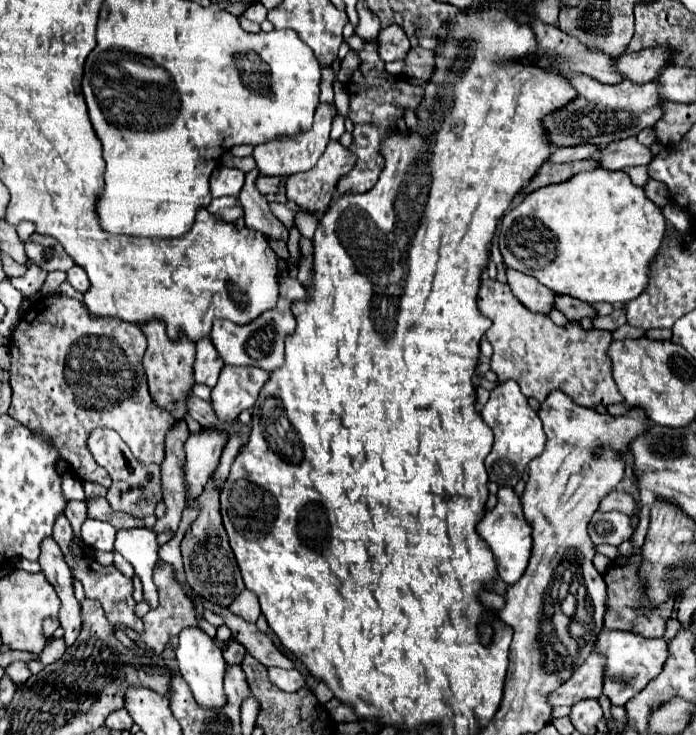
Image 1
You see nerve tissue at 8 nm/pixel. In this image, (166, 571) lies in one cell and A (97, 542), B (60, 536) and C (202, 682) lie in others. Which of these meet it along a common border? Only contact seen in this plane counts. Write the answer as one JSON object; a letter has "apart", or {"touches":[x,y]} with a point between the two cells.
{"A":"apart","B":{"touches":[141,625]},"C":{"touches":[187,628]}}

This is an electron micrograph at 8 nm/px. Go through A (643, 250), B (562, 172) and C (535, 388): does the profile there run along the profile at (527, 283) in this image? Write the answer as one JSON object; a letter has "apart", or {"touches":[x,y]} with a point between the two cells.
{"A":{"touches":[533,278]},"B":"apart","C":{"touches":[524,304]}}

